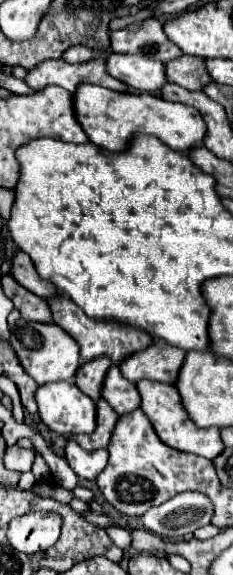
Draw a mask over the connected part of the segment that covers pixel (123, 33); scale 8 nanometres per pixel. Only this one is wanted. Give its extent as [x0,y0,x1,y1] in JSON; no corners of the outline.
[110,20,182,64]

